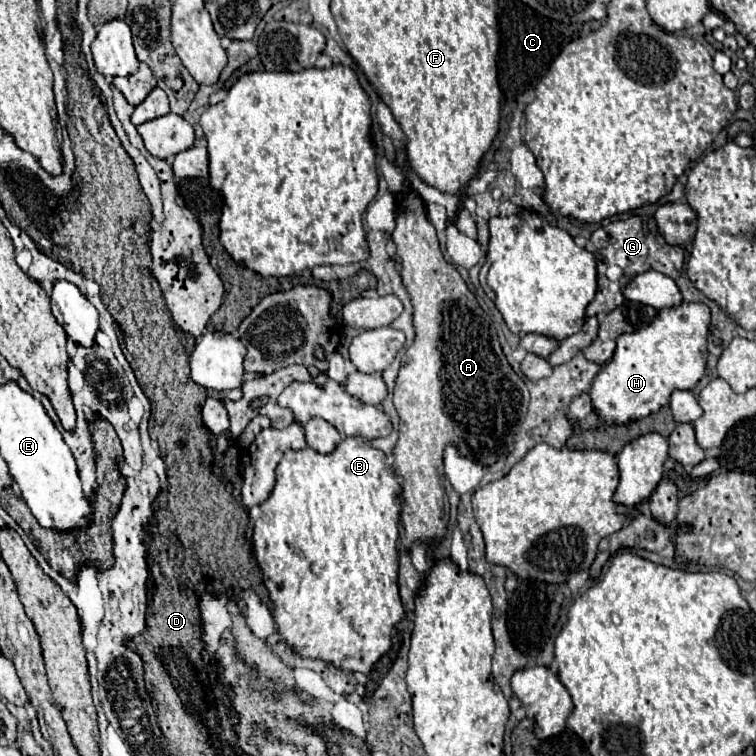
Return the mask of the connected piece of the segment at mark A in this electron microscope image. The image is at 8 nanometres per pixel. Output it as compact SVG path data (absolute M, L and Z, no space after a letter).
M405 183L407 191L401 197L397 209L395 229L391 239L397 247L401 259L401 281L407 289L413 305L413 325L415 341L407 349L399 375L393 389L393 405L399 413L399 439L393 449L393 471L403 479L401 483L401 517L399 533L403 547L411 547L415 539L443 539L449 523L449 501L443 487L443 449L453 443L461 449L461 455L473 455L485 465L503 463L505 447L515 439L517 425L527 415L529 389L525 381L507 363L497 333L491 325L489 315L479 307L475 295L467 289L463 277L457 269L443 259L439 251L439 241L435 237L435 227L427 219L427 209L421 195Z

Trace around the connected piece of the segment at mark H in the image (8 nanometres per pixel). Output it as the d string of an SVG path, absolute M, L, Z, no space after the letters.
M681 303L679 307L659 311L647 329L621 335L611 361L601 365L589 389L593 411L601 423L623 425L643 419L669 405L669 397L675 389L695 387L705 373L709 327L711 315L707 305Z

